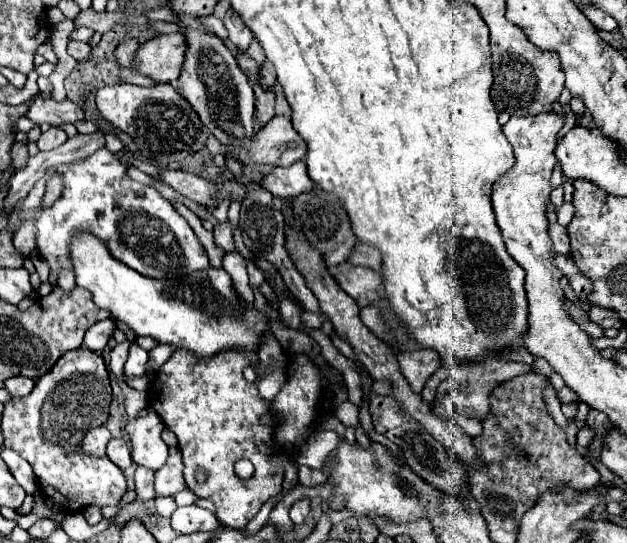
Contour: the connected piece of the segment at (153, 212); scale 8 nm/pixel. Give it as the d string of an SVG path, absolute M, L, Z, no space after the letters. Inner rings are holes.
M101 148L85 160L49 168L19 202L17 212L21 220L33 218L37 222L37 248L47 258L51 272L59 274L61 268L71 270L69 240L77 228L101 238L119 262L149 278L179 278L209 268L207 252L187 220L153 186L133 182L125 170L107 148ZM55 174L63 178L63 196L53 206L39 210L47 180Z

